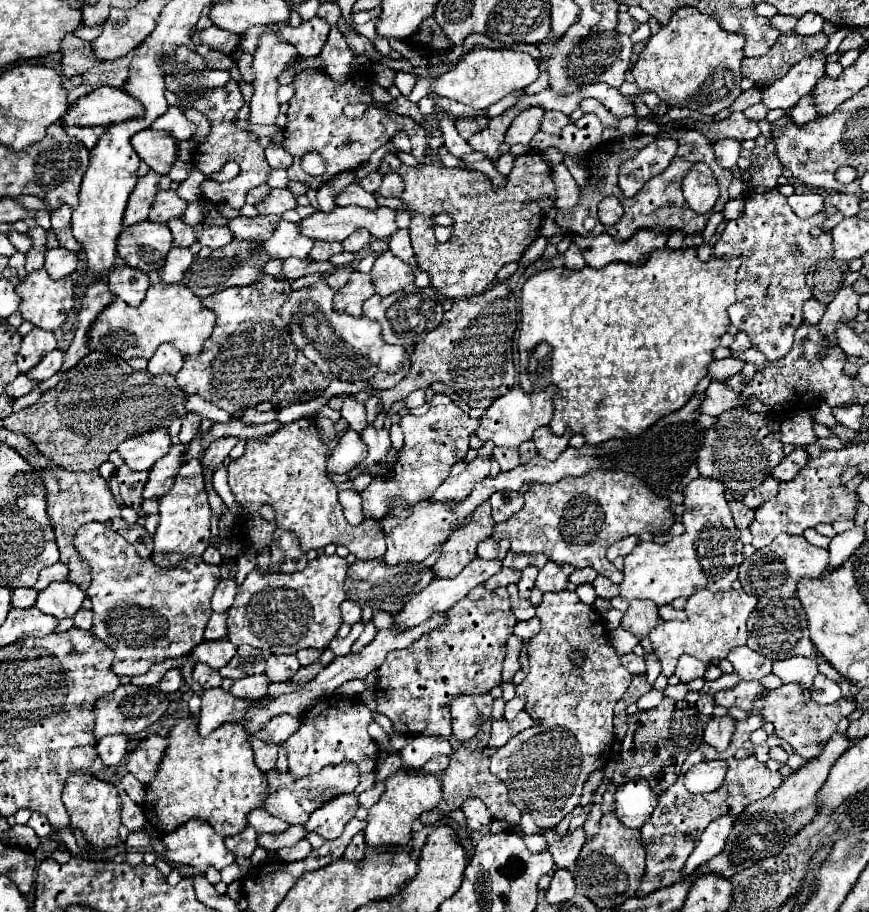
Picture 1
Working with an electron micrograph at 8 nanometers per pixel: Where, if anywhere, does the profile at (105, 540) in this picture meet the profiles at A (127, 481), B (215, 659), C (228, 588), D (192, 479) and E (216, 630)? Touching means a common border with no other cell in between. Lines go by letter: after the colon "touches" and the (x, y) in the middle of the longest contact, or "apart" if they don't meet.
A: apart
B: touches (194, 647)
C: touches (212, 595)
D: touches (176, 565)
E: touches (206, 625)

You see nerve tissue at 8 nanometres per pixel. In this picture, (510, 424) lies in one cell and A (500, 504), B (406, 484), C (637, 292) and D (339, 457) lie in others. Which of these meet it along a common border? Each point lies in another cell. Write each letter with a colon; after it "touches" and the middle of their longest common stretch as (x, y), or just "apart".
A: apart
B: touches (477, 426)
C: touches (540, 390)
D: apart

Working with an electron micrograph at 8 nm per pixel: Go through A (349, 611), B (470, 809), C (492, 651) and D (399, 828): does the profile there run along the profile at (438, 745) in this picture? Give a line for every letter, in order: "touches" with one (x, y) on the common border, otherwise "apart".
A: apart
B: apart
C: touches (429, 734)
D: touches (412, 767)

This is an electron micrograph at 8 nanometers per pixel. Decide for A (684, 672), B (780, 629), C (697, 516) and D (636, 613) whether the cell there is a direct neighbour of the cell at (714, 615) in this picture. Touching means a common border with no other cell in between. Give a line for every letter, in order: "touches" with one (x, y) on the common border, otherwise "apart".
A: touches (692, 656)
B: touches (746, 623)
C: touches (710, 590)
D: touches (653, 626)

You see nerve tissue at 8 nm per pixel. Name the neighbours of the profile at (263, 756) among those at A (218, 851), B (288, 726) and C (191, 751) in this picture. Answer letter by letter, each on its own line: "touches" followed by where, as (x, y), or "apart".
A: apart
B: touches (266, 742)
C: touches (253, 757)

